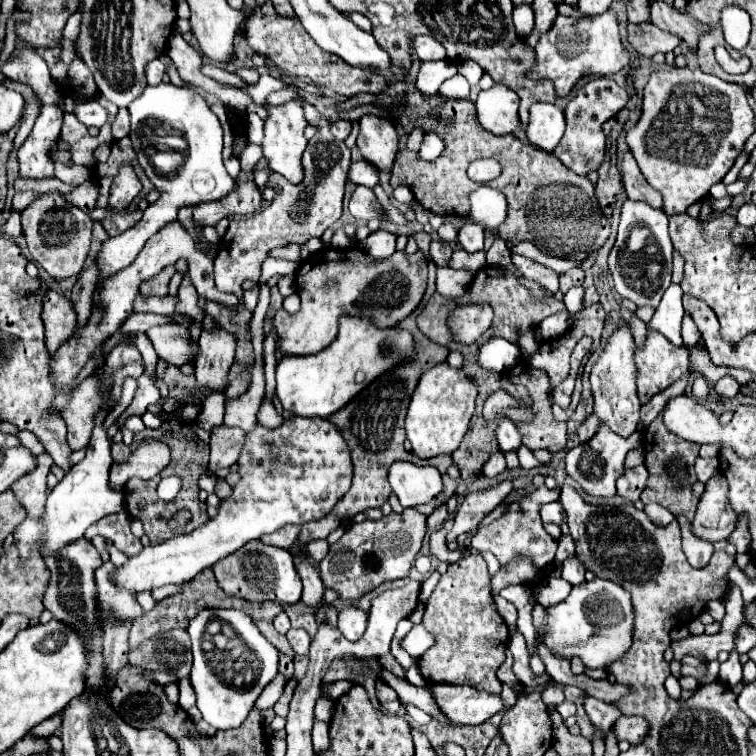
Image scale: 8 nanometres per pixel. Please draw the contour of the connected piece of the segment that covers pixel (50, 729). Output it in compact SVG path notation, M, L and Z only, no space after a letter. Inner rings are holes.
M60 713L36 725L34 728L32 728L29 734L40 737L49 737L53 735L53 733L57 729L61 728L61 724L62 724L62 715Z

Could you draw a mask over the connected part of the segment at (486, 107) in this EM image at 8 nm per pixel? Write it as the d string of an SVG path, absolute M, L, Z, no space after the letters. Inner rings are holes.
M496 84L490 90L482 90L476 100L478 120L482 128L496 136L520 134L522 122L518 118L518 96L504 84Z

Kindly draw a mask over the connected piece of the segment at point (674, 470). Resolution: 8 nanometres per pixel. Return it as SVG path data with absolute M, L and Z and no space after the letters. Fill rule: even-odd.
M658 416L650 428L644 432L644 452L646 452L646 468L650 472L646 490L642 492L642 502L650 504L656 502L664 508L668 508L674 516L686 516L690 522L696 512L698 498L692 492L692 486L696 484L696 474L694 474L694 462L698 458L698 444L692 444L688 440L682 440L668 432L662 424L662 416Z

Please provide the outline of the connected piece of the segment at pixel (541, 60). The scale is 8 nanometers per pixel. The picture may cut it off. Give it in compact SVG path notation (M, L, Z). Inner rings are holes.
M612 10L592 18L558 16L548 32L544 32L534 48L536 64L528 70L532 80L552 80L556 96L564 96L580 80L582 74L616 74L628 64L628 52L620 42L616 14Z

